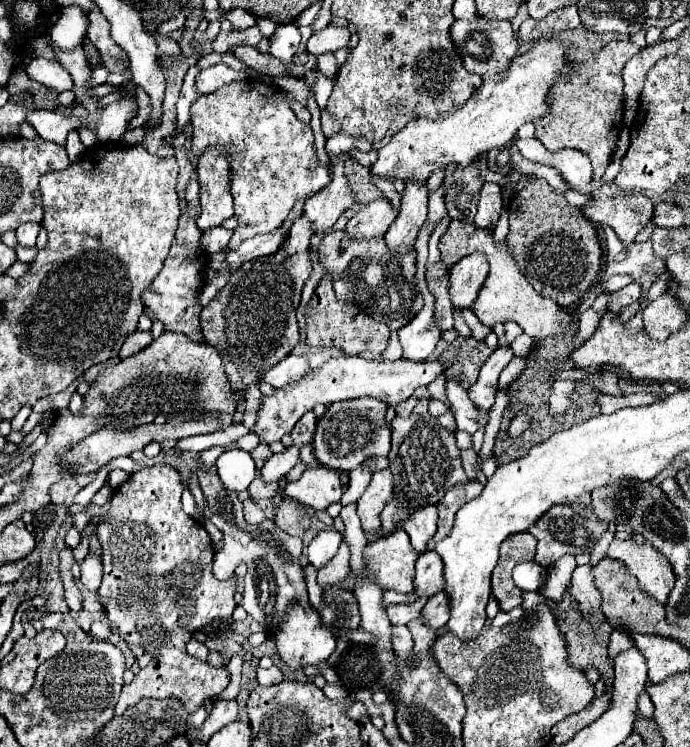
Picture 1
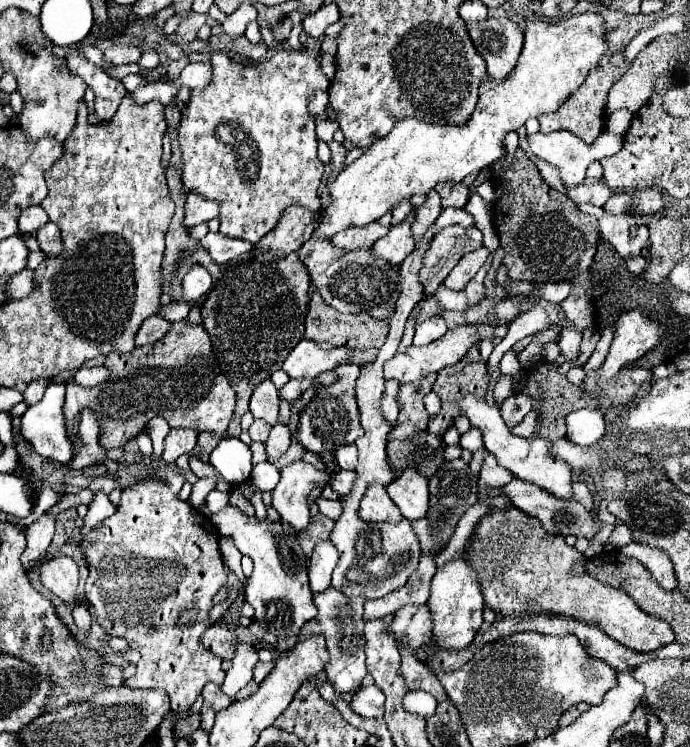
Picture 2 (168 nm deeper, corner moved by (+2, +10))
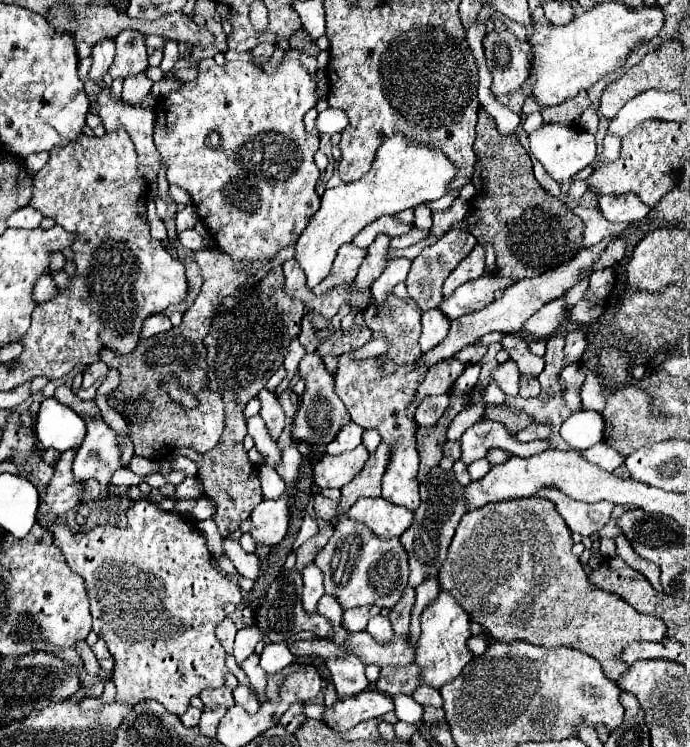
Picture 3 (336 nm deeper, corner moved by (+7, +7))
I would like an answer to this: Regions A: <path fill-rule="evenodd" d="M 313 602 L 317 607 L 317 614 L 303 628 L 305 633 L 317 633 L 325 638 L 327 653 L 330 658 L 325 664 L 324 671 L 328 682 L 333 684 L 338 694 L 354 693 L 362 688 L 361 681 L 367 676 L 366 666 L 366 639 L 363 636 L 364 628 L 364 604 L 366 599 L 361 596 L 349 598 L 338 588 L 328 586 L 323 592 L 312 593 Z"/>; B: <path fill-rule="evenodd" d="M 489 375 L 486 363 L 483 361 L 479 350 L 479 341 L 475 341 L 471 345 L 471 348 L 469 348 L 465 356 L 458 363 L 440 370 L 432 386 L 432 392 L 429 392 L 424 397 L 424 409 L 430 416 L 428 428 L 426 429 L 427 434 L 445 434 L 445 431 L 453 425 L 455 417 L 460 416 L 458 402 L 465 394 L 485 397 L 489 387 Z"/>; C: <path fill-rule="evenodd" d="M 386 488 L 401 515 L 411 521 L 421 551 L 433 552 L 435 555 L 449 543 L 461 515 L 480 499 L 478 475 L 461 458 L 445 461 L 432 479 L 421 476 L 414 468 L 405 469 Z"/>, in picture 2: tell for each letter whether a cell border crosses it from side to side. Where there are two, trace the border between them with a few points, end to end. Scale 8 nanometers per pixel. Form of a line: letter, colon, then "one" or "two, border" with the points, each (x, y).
A: one
B: two, border (432, 391), (439, 398), (441, 404), (438, 411), (430, 417)
C: two, border (428, 479), (428, 511), (423, 517), (416, 519), (412, 523)

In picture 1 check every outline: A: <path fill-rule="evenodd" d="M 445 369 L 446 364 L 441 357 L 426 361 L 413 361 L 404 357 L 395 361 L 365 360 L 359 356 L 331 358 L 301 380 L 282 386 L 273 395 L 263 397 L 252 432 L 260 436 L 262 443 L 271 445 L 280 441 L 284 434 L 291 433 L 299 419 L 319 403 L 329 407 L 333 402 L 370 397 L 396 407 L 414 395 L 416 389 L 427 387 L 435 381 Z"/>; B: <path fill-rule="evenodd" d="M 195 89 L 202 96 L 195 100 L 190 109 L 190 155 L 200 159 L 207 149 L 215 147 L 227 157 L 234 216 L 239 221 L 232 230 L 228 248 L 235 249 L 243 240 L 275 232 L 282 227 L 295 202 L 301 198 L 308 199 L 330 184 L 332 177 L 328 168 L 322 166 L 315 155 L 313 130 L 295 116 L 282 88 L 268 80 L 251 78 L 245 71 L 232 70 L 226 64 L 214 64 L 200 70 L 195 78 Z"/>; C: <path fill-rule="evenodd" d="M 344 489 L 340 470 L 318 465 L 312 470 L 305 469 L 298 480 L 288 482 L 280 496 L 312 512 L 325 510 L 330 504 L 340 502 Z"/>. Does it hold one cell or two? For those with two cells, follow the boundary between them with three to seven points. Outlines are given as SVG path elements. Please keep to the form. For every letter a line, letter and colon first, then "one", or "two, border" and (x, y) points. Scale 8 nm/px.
A: one
B: two, border (250, 78), (246, 77), (230, 81), (214, 91), (202, 95)
C: one

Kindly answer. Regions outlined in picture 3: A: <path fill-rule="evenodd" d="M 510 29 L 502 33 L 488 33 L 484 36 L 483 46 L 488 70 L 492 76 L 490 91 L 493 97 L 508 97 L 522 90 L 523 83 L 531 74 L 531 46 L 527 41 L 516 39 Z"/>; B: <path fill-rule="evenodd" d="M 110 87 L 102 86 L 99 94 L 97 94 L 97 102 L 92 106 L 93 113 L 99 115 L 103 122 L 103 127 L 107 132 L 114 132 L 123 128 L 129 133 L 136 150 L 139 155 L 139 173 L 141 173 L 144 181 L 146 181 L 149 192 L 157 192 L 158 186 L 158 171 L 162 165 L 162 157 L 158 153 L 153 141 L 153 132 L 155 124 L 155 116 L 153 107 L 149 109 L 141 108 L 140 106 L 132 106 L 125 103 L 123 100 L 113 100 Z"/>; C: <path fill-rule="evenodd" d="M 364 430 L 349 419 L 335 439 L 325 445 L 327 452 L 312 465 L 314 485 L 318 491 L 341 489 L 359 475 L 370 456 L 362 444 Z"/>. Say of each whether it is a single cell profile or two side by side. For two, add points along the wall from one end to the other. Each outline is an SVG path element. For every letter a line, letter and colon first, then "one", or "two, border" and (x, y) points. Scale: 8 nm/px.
A: one
B: one
C: two, border (361, 444), (338, 454), (326, 452)

